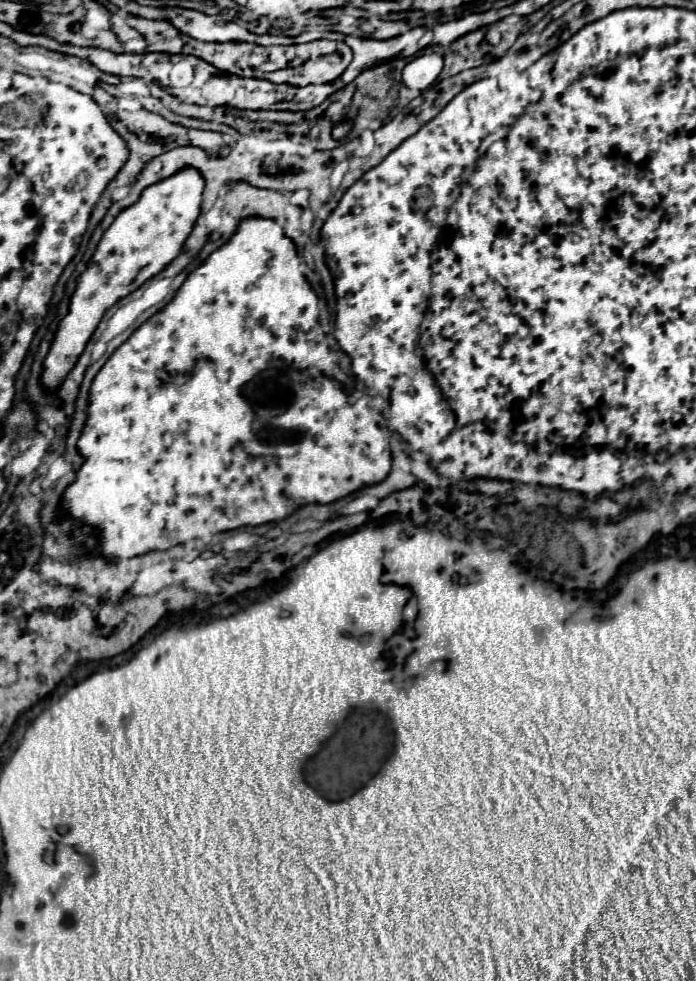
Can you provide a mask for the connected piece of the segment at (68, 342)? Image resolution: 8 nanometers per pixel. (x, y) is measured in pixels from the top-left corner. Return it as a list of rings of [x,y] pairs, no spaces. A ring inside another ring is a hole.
[[[193,167],[149,185],[141,193],[139,201],[123,209],[113,225],[103,233],[87,271],[79,277],[77,289],[71,297],[69,315],[59,323],[55,341],[43,363],[45,371],[41,379],[47,389],[57,389],[65,375],[73,369],[103,313],[119,299],[137,291],[145,281],[161,273],[181,253],[183,243],[199,217],[203,185],[203,177]]]

